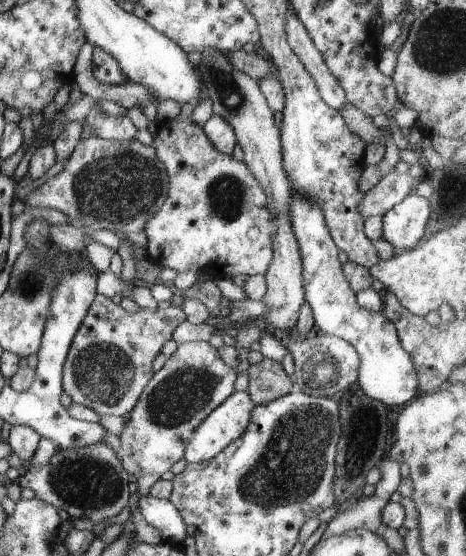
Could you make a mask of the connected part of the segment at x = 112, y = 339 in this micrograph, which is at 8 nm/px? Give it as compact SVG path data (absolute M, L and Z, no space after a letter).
M95 295L87 316L81 322L79 330L75 333L73 342L69 347L67 358L62 370L62 388L72 402L87 408L91 408L100 417L117 416L127 417L139 402L139 397L151 378L154 371L151 364L157 355L161 354L161 348L165 342L172 339L173 331L185 320L185 312L182 308L169 306L166 309L151 310L140 309L137 312L128 312L103 295Z

